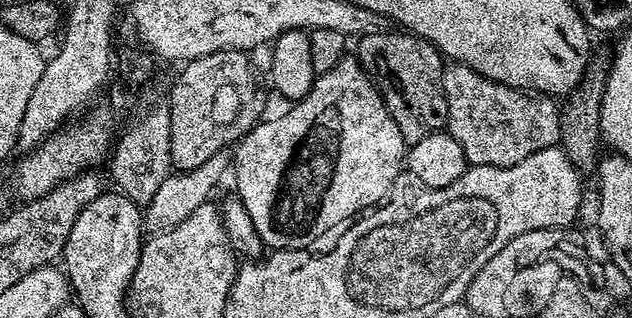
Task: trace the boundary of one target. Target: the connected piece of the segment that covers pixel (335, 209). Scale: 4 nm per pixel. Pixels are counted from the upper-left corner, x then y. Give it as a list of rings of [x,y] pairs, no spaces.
[[[343,56],[333,71],[318,74],[309,95],[294,102],[288,113],[272,121],[260,120],[234,146],[234,192],[245,211],[249,211],[249,219],[253,219],[253,227],[257,227],[257,235],[261,235],[268,250],[306,250],[306,245],[313,244],[330,229],[338,230],[344,223],[380,204],[404,168],[405,142],[401,131],[397,131],[393,115],[389,115],[383,96],[360,58],[351,56]]]

